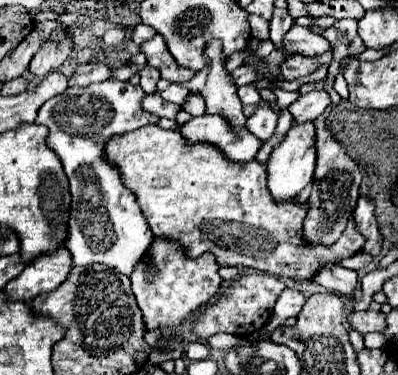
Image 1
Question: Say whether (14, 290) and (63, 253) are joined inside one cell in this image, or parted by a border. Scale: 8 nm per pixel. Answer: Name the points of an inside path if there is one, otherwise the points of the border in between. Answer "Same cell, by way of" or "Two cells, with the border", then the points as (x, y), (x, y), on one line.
Same cell, by way of (26, 283)

